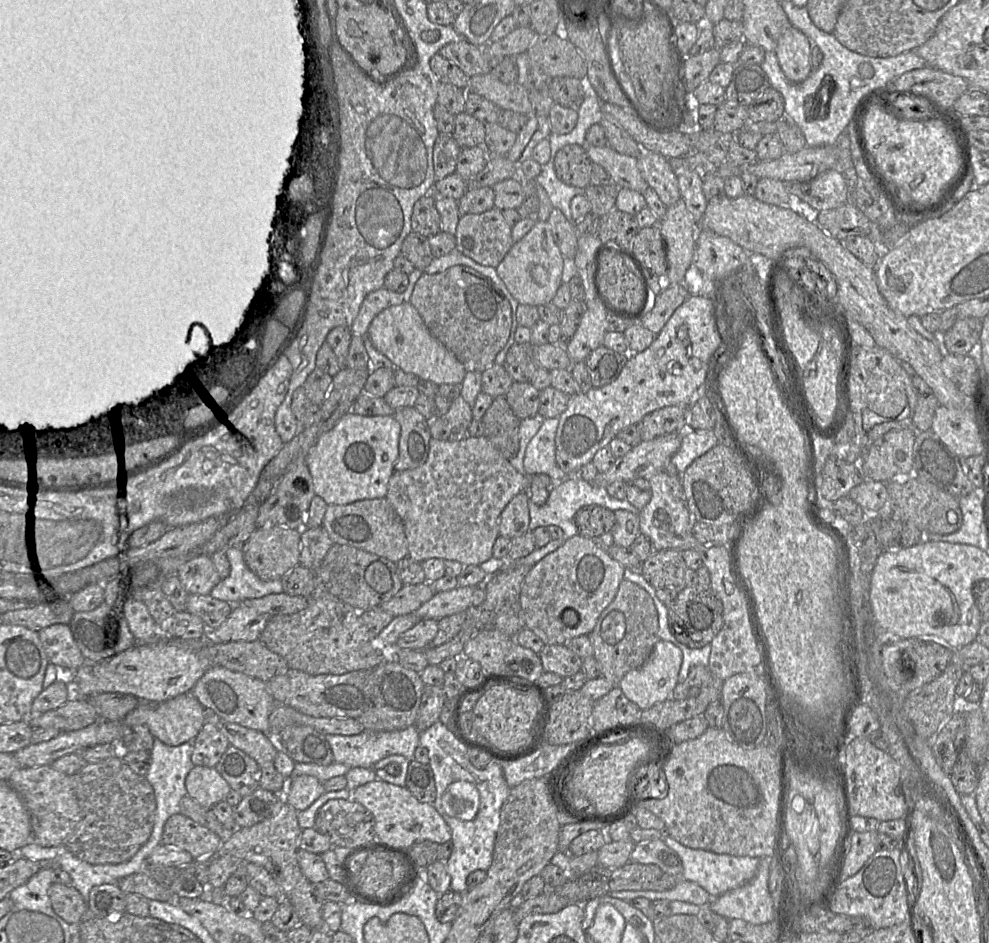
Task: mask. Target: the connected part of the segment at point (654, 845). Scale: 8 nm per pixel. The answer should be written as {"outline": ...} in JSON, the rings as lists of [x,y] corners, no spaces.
{"outline":[[[663,839],[635,843],[629,862],[654,864],[669,875],[682,877],[681,859],[674,850],[665,844]]]}

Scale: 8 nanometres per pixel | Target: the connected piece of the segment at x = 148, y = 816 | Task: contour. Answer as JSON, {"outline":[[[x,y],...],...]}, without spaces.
{"outline":[[[117,756],[87,763],[70,776],[80,808],[80,819],[65,839],[62,849],[93,865],[120,864],[131,859],[148,841],[156,818],[157,802],[153,787]]]}

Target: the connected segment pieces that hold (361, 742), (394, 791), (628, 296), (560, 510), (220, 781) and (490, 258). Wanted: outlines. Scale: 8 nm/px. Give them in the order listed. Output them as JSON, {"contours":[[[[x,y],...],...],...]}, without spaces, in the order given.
{"contours":[[[[411,725],[402,730],[394,731],[372,731],[364,730],[357,735],[335,735],[327,734],[334,762],[348,765],[352,768],[372,768],[372,766],[389,755],[402,755],[408,760],[414,758],[415,749],[419,746],[419,734],[415,725]]],[[[377,778],[349,791],[351,798],[372,814],[375,841],[403,849],[410,848],[413,844],[425,840],[438,844],[451,841],[451,829],[434,805],[418,801],[406,786],[390,784]]],[[[605,251],[601,255],[598,282],[601,293],[616,310],[634,314],[642,306],[644,289],[617,254]]],[[[570,475],[550,488],[549,497],[545,504],[537,506],[530,499],[528,500],[529,530],[533,531],[537,527],[555,525],[562,529],[565,538],[576,536],[578,535],[578,529],[574,523],[574,515],[581,507],[587,505],[600,505],[612,511],[620,509],[636,512],[636,509],[629,503],[627,498],[622,500],[615,499],[607,493],[606,487],[594,485],[592,482],[585,481],[577,475]]],[[[195,765],[186,777],[185,787],[187,794],[207,809],[225,801],[232,790],[215,767]]],[[[496,207],[482,213],[461,214],[455,233],[456,250],[481,265],[496,268],[514,243],[512,227]]]]}

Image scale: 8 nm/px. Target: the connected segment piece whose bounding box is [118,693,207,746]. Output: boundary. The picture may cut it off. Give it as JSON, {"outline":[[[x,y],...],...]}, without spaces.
{"outline":[[[186,693],[162,703],[141,702],[138,707],[118,723],[121,727],[123,725],[146,725],[155,739],[169,746],[178,746],[186,742],[192,742],[206,721],[205,707],[192,693]]]}

